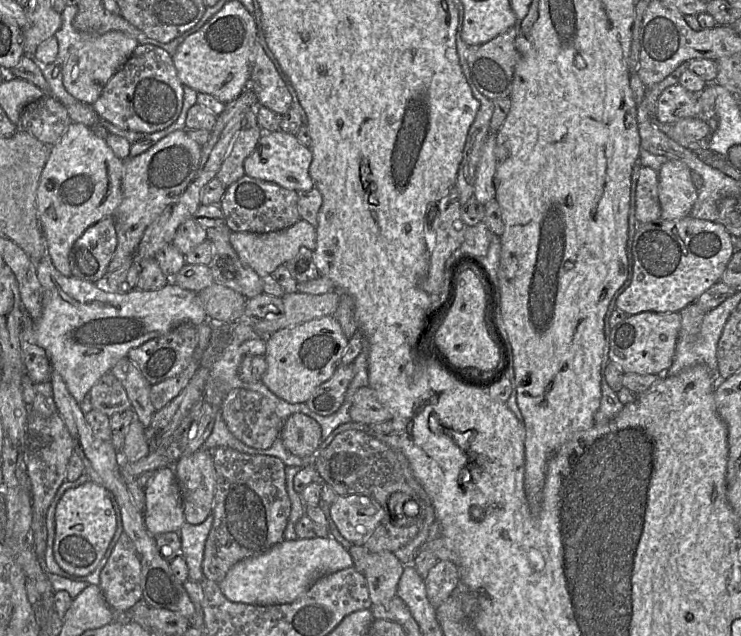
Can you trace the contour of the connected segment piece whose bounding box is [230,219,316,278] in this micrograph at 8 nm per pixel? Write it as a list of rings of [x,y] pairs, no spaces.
[[[300,219],[293,226],[268,233],[231,232],[230,243],[240,260],[252,268],[261,278],[271,275],[280,265],[285,265],[301,250],[316,248],[316,229],[307,221]]]

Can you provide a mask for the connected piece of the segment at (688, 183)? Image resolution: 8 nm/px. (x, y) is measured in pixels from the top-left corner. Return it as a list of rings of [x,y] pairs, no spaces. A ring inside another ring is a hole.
[[[668,159],[658,171],[658,197],[661,219],[676,220],[688,216],[698,197],[690,168],[683,162]]]

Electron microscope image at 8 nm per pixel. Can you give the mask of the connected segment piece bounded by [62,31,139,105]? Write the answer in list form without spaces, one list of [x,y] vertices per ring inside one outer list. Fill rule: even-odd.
[[[111,31],[73,45],[62,67],[65,89],[78,101],[93,105],[105,85],[126,63],[138,45],[139,42],[134,37],[119,31]]]

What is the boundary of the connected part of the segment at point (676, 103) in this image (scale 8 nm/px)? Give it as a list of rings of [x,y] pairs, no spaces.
[[[677,83],[660,94],[656,118],[662,123],[676,123],[684,118],[703,118],[703,115],[696,95]]]

